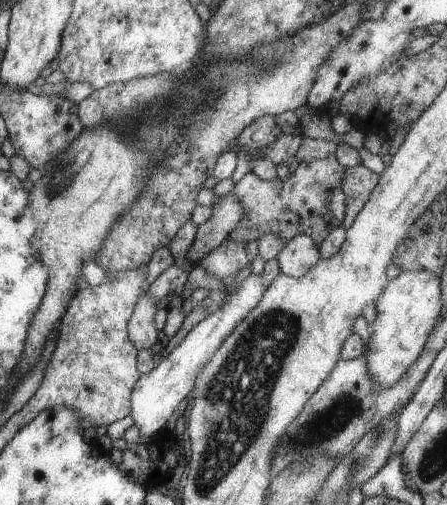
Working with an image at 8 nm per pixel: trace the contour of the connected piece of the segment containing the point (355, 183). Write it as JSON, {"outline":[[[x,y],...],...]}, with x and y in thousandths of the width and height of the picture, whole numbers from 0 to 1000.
{"outline":[[[803,327],[774,335],[767,362],[776,386],[776,428],[767,438],[774,457],[792,444],[805,418],[814,414],[817,402],[823,400],[848,358],[848,345],[830,343],[819,329]]]}

